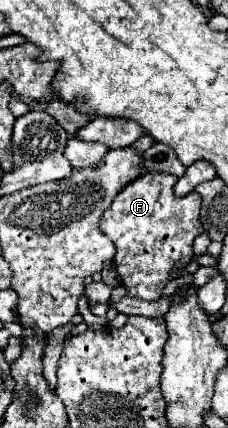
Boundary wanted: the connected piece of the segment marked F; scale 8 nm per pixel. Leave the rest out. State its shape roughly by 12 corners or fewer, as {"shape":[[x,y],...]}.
{"shape":[[143,173],[101,217],[129,297],[193,259],[201,197]]}

